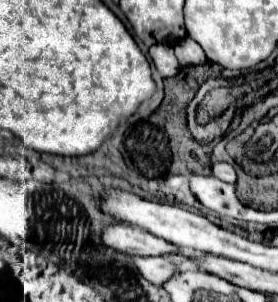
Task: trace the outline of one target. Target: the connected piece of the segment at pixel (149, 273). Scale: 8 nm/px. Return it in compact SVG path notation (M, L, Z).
M134 256L134 264L136 270L152 284L160 286L164 280L168 280L168 276L172 276L172 272L176 272L178 268L174 264L168 264L168 260L164 258L152 258L152 256Z

